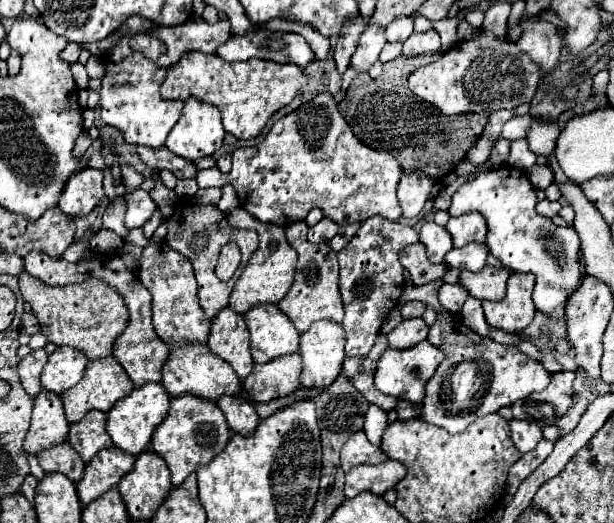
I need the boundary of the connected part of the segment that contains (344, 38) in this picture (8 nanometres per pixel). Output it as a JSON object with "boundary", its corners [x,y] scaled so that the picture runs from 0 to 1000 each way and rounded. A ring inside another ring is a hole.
{"boundary":[[[581,33],[578,40],[568,40],[565,52],[559,55],[559,63],[552,67],[552,78],[542,94],[542,109],[546,109],[546,120],[549,120],[549,136],[559,143],[568,128],[568,117],[572,117],[572,105],[581,90],[581,75],[585,67],[591,63],[594,55],[594,40],[588,33]]]}

